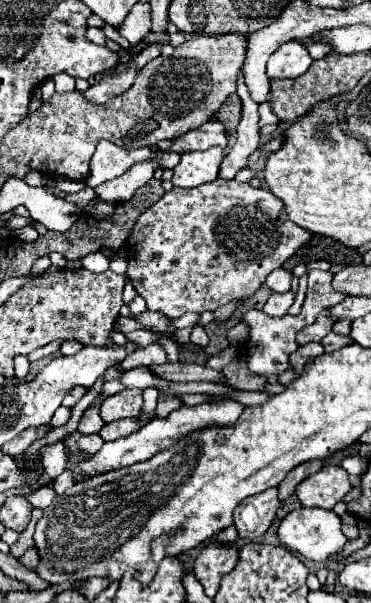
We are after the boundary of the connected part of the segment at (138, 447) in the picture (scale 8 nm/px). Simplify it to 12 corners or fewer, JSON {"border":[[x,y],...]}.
{"border":[[234,399],[180,407],[128,437],[108,441],[74,469],[108,473],[172,447],[182,437],[236,425]]}

